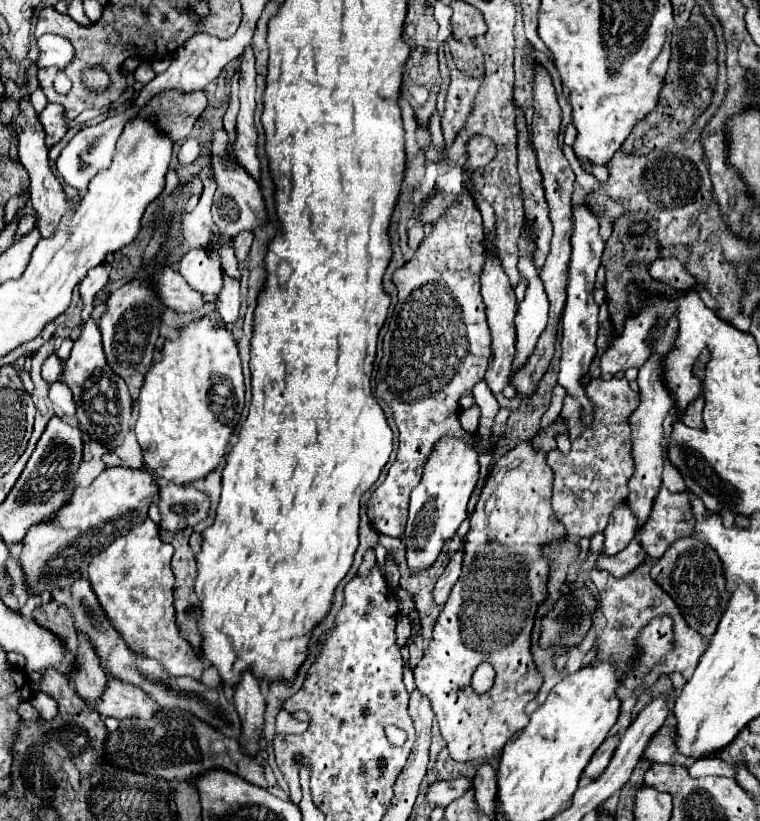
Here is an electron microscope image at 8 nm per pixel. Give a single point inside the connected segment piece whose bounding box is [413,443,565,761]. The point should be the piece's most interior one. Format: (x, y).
(489, 615)

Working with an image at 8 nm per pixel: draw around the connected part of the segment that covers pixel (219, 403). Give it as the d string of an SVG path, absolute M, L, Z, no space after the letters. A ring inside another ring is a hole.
M219 313L205 315L197 321L187 323L179 329L177 339L165 339L161 347L161 361L155 361L143 381L143 387L137 397L139 417L135 423L135 435L143 451L143 463L155 475L175 481L189 483L195 479L203 479L209 471L213 471L223 453L231 435L231 427L239 423L243 411L243 373L241 359L233 333L221 323ZM215 383L215 397L207 397L211 385Z

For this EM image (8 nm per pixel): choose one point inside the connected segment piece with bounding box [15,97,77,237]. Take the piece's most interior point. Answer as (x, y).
(49, 200)

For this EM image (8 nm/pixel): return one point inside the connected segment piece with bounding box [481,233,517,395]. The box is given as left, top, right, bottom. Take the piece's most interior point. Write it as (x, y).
(498, 294)

